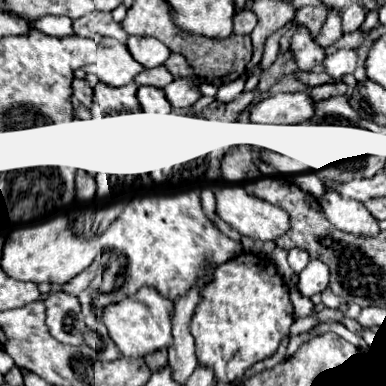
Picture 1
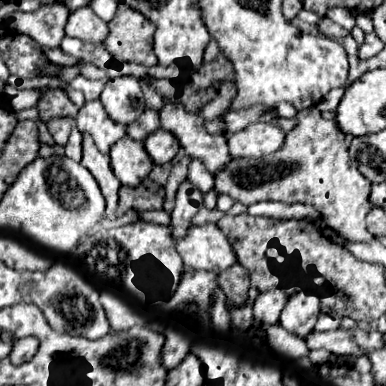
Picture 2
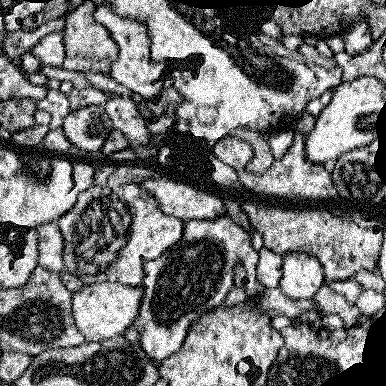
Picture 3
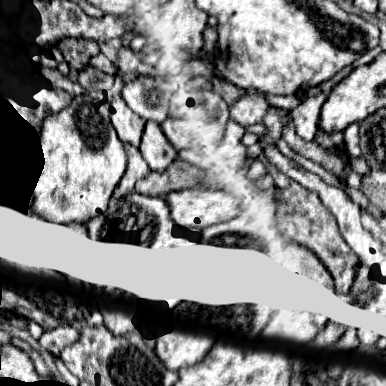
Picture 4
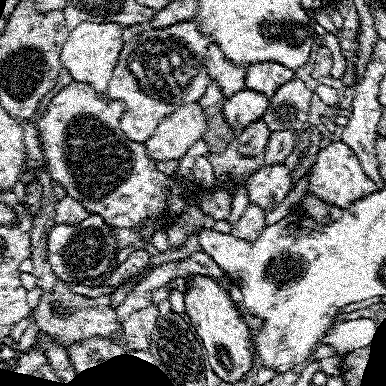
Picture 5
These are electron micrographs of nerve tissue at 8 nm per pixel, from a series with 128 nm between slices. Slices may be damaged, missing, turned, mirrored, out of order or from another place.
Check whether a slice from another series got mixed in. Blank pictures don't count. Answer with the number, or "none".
none

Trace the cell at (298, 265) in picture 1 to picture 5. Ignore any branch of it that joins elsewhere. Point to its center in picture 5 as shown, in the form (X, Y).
(68, 211)

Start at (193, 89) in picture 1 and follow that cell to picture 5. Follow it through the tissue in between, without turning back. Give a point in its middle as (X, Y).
(253, 140)

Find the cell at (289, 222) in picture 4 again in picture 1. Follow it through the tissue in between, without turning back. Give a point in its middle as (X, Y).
(367, 270)

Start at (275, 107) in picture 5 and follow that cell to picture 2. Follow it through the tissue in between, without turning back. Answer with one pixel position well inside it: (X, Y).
(122, 98)

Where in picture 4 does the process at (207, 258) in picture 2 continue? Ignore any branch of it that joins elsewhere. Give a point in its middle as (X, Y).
(200, 208)

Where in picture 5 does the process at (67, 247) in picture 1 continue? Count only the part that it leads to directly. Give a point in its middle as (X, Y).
(253, 8)

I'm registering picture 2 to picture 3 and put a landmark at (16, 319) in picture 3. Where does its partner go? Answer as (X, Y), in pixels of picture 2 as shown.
(36, 305)

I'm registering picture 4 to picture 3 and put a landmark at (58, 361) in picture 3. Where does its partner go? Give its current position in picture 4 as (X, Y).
(86, 344)

